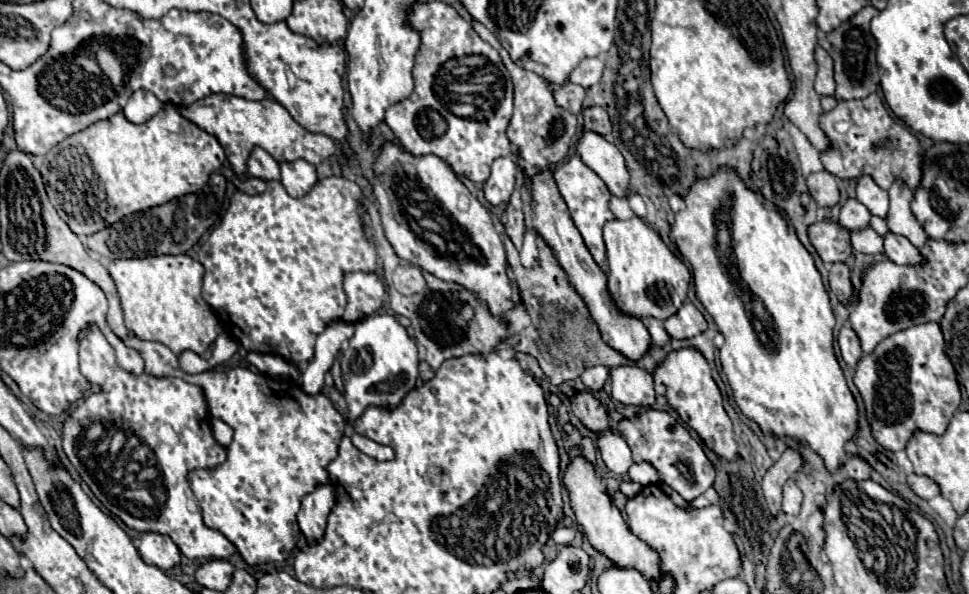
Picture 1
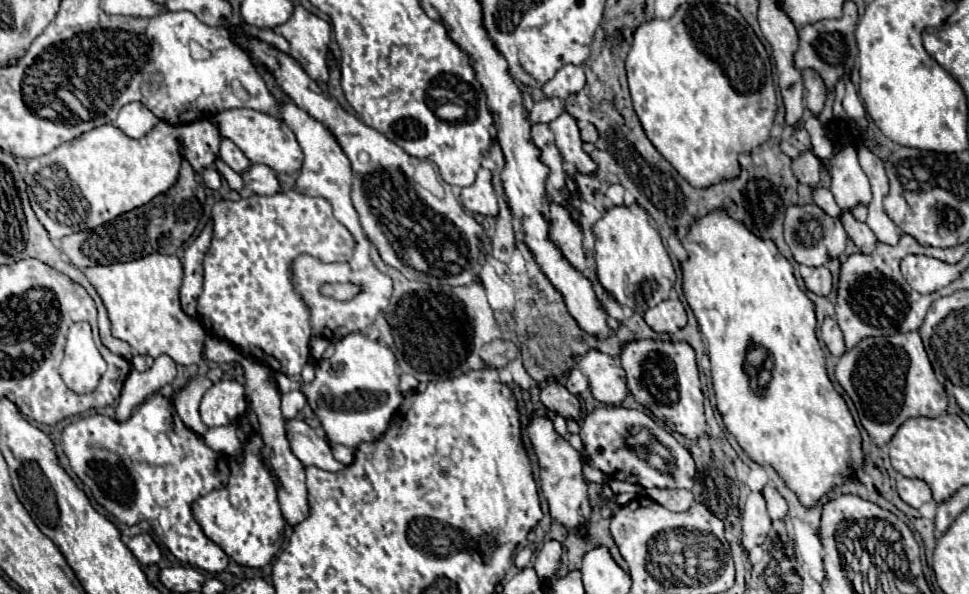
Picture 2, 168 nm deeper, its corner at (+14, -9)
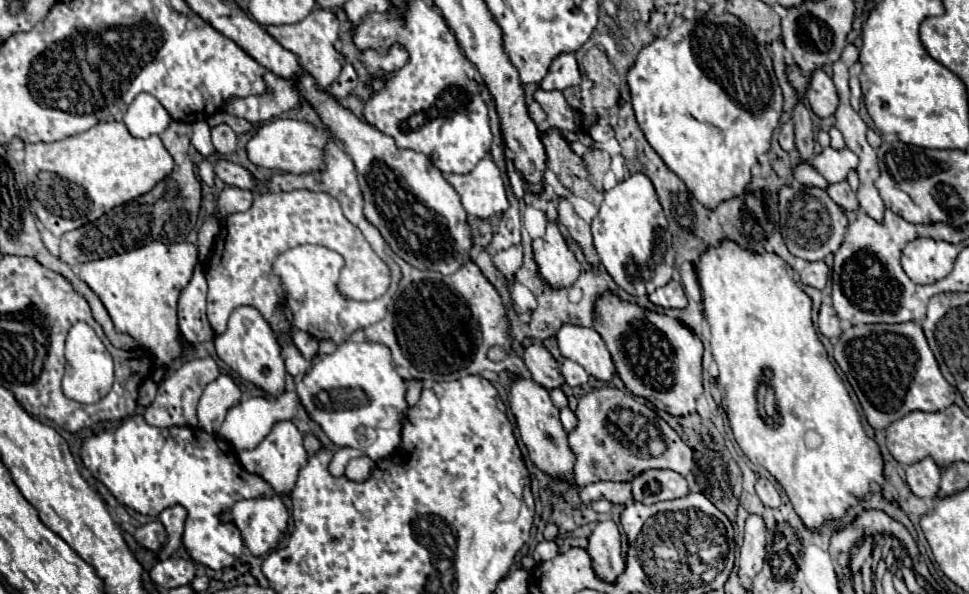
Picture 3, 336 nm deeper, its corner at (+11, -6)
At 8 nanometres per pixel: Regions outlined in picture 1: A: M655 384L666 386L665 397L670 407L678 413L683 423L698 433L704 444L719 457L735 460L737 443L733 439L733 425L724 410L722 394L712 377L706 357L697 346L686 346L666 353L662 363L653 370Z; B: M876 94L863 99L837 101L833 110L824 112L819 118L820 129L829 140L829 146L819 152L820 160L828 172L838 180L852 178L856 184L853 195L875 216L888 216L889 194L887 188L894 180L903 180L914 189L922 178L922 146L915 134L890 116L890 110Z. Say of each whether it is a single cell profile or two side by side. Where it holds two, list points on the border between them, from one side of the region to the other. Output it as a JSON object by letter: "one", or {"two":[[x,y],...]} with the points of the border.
{"A":"one","B":{"two":[[853,180],[862,174],[868,174],[881,187],[886,189]]}}

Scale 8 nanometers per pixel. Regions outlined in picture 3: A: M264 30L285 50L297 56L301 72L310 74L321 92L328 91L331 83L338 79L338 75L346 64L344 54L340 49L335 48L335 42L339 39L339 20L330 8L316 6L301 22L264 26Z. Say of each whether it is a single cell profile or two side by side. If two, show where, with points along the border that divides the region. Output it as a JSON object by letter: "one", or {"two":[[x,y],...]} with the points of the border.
{"A":"one"}

